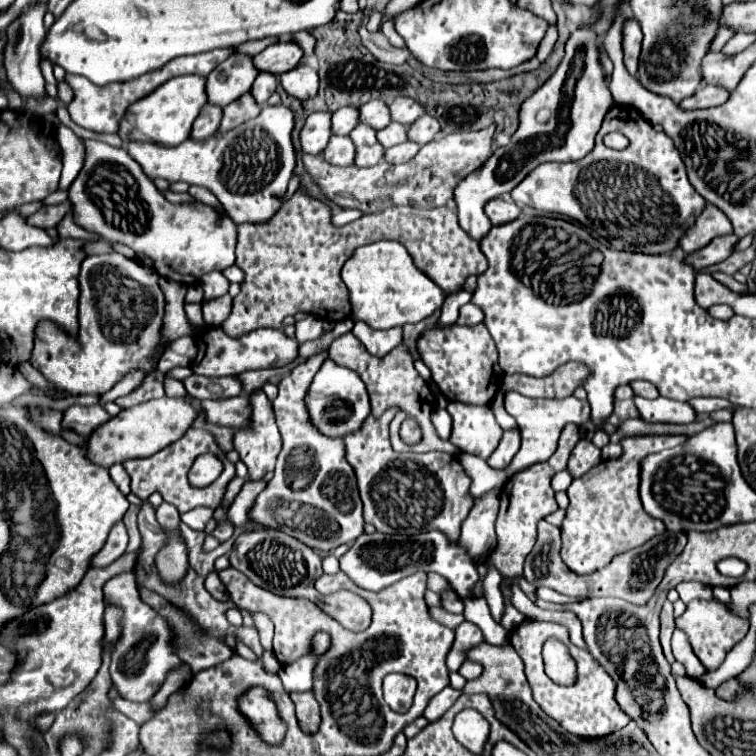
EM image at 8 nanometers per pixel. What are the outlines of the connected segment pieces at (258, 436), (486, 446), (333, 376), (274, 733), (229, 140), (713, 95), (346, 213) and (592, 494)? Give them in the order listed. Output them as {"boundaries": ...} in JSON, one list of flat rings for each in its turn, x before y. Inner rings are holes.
{"boundaries":[[[257,389,249,395,249,405,251,405,251,425,239,427,239,431,233,437,233,445,241,455,241,461,249,467,249,477,261,479,263,473,269,473,275,469,275,459,281,451,281,435,275,425,275,413,273,413,271,401,263,393,263,389]],[[451,401,447,411,453,417,453,431,449,441,465,453,489,459,503,435,503,429,495,421,489,407]],[[325,359,321,369,317,371,309,391,307,391,307,409,311,411,311,419,323,435,329,437,345,437,351,431,357,431,363,423,363,419,369,415,369,397,363,387,363,381,359,375,355,375,347,367,339,367,333,359]],[[261,687,249,689,239,699,239,709,243,711,243,715,247,715,253,721,259,735,267,743,279,743,279,739,283,739,285,723,277,717,275,703,269,699,265,689,261,689]],[[263,105,255,119,249,119,229,133,213,135,207,141,187,139,177,147,131,141,127,145,127,153,137,159,149,179,161,177,169,183,185,181,189,185,209,189,235,223,265,223,281,207,281,195,293,175,295,151,291,145,291,129,291,109,283,105]],[[699,87,695,91,695,95,683,99,679,103,681,109,685,111,693,111,693,109,709,109,709,107,715,107,715,105,721,105,725,103,729,97,727,91,723,91,721,87]],[[343,209,343,211,339,211,339,213,335,213,335,215,331,217,331,223,337,225,337,227,341,227,341,225,347,225,347,223,359,219,361,215,363,215,363,213,357,211,357,209]],[[653,435,653,437,625,437,621,439,621,447,623,447,623,455,617,459,607,459,601,461,599,465,595,465,589,473,585,473,579,479,573,479,573,483,567,489,569,495,569,507,561,525,561,559,563,563,575,573,575,575,585,575,591,571,597,571,605,565,609,565,613,561,613,557,629,551,631,545,643,545,645,541,649,541,651,537,663,533,665,525,663,521,651,517,645,513,641,499,639,499,639,479,641,479,641,461,651,455,651,453,659,453,667,447,675,447,685,443,689,437,687,435]]]}

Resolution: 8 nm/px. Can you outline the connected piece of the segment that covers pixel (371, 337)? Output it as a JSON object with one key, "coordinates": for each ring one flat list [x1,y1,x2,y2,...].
{"coordinates":[[359,321,355,323,351,333,365,345,365,349,371,355,377,355,377,357,387,355,393,347,401,343,401,337,403,337,401,327,387,329,387,331,371,331,371,327,365,327,365,323,359,323]]}

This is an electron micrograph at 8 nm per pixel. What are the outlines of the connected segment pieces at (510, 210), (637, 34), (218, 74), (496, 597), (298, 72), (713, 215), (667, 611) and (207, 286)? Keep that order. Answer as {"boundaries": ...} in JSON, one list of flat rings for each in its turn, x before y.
{"boundaries":[[[493,199,485,205,485,215,491,219,493,225,503,225,519,215,519,207,515,203,505,203,501,199]],[[627,17,623,21,623,55,625,55,625,67,631,75,635,75,637,71,637,59,639,59,639,51,641,51,641,27,633,17]],[[237,51,217,65,209,75,207,75,207,103,209,105,219,105,225,107,239,99,241,95,249,93,255,77,259,73,255,71,251,57,249,55,239,55]],[[487,565,487,573,483,575,483,593,495,621,499,621,503,615,503,597,499,591,499,583,501,583,501,573,495,571,495,567]],[[299,65,299,67,283,73,279,79,281,79,283,89,295,99,305,101,305,99,311,99,317,95,319,77,317,77,317,71,311,69,309,65]],[[707,205,707,211,703,211,703,215,699,215,695,225,683,235,679,247,685,253,693,253,697,249,703,249,715,237,723,237,731,233,733,233,731,223,723,215,723,211,719,211,715,205]],[[665,601,663,611,660,614,660,643,663,647,663,653,667,657,669,663,675,661,673,653,671,653,671,635,675,631,675,617,673,617,673,605,671,601]],[[211,271,211,273,203,275,201,285,203,285,203,291,205,291,205,299,213,299,213,297,227,293,229,279,221,271]]]}

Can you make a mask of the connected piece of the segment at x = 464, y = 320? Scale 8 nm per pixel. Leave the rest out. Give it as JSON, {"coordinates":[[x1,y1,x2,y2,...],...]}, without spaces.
{"coordinates":[[467,303,467,305,463,305,461,309,459,309,459,319,457,319,457,323,459,325,477,325,477,323,481,323,483,321,483,311,479,311,479,307,477,305,473,305,473,303]]}

